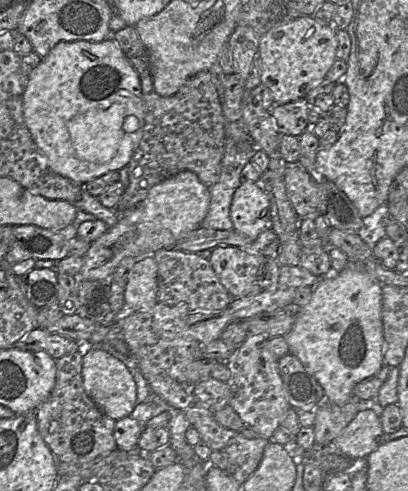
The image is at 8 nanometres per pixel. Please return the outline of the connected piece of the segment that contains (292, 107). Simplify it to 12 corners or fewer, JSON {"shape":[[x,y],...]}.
{"shape":[[300,98],[268,111],[278,133],[299,137],[309,130],[309,104]]}

